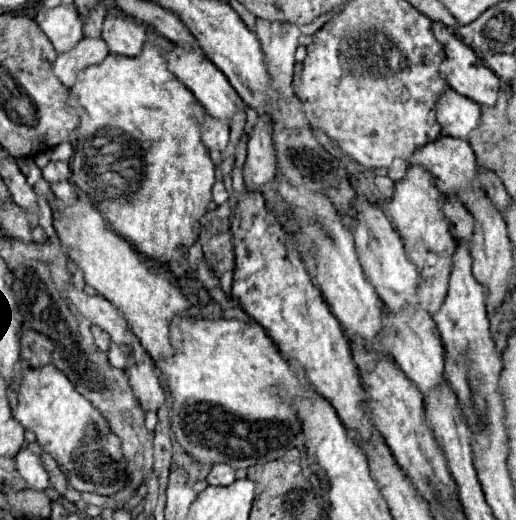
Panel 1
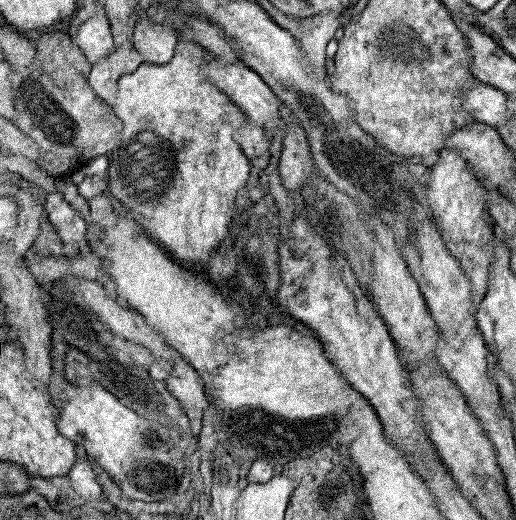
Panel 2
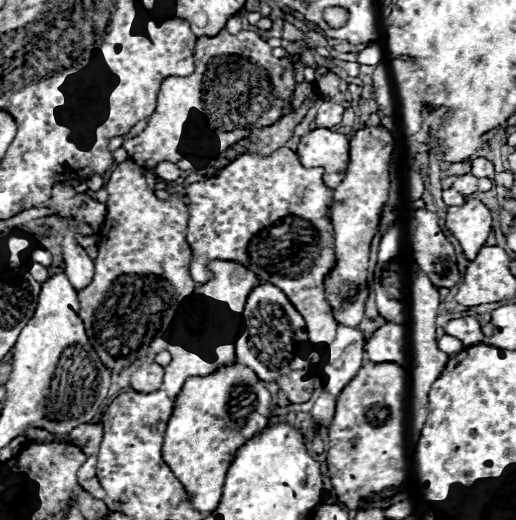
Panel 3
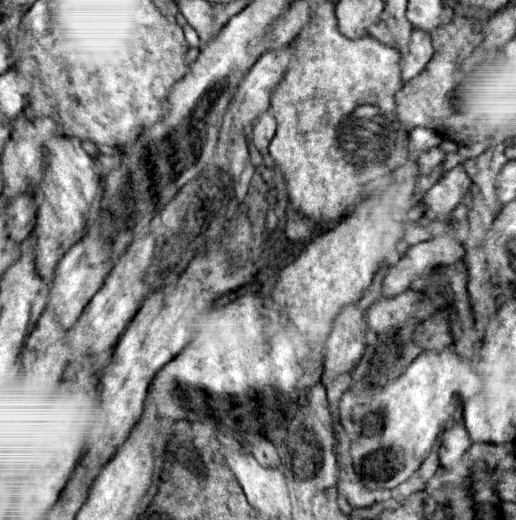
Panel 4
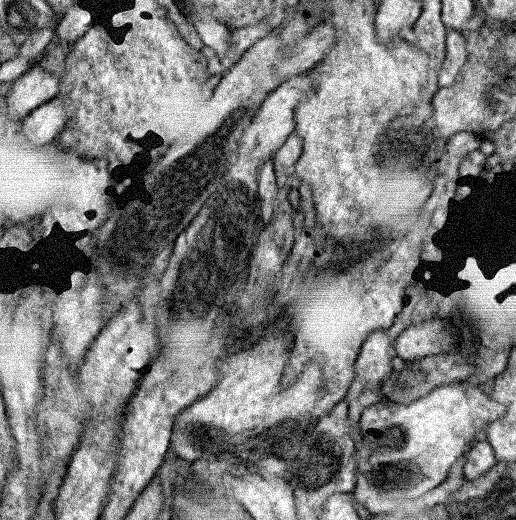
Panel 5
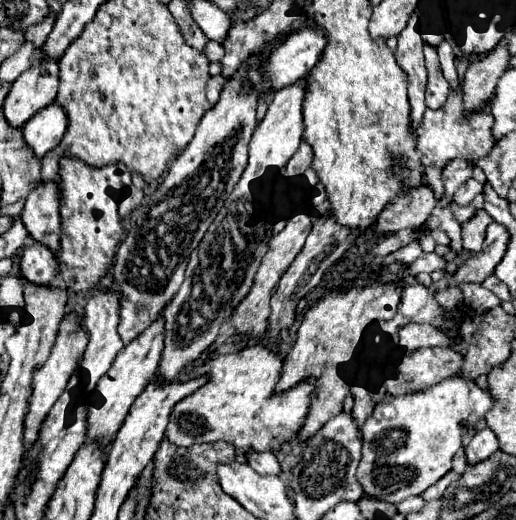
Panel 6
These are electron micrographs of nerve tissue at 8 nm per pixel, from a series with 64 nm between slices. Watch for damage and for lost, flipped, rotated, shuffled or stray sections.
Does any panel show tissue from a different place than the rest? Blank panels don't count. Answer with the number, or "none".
3

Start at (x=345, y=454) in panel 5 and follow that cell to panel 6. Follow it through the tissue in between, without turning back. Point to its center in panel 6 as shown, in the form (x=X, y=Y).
(x=326, y=478)

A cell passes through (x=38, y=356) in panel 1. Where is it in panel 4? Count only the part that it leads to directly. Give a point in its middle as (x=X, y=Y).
(x=432, y=335)

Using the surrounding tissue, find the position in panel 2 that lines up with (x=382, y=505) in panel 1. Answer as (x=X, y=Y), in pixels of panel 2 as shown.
(x=425, y=499)

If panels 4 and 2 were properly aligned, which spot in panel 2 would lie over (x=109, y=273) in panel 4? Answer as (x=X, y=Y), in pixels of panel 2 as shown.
(x=421, y=293)

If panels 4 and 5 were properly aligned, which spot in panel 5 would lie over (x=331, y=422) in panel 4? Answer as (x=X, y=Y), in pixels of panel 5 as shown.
(x=351, y=432)

